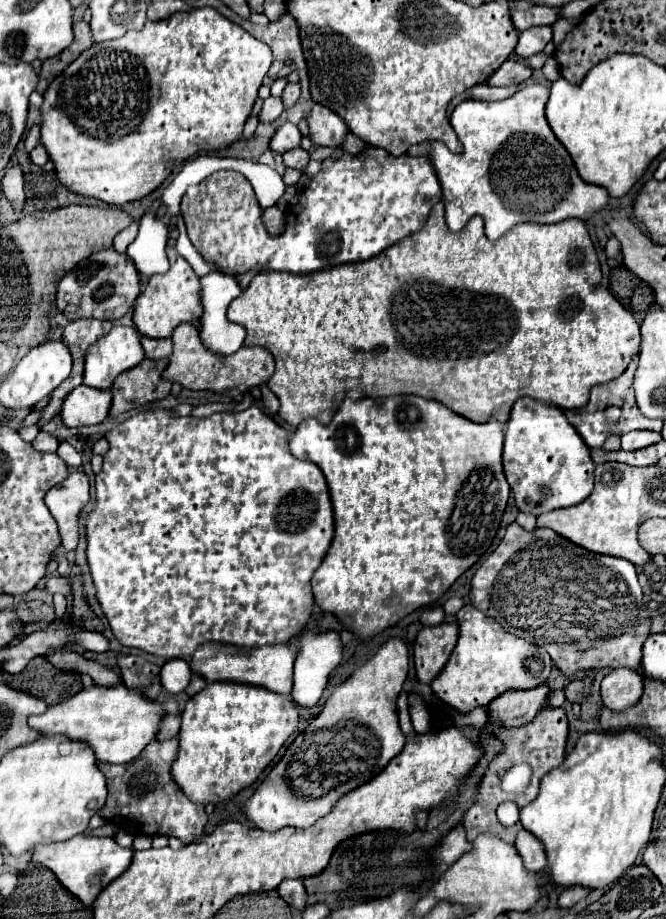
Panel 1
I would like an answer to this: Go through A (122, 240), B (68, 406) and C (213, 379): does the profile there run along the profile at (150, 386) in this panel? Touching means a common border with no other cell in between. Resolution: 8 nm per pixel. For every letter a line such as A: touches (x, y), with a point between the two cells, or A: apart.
A: apart
B: touches (110, 402)
C: touches (163, 371)

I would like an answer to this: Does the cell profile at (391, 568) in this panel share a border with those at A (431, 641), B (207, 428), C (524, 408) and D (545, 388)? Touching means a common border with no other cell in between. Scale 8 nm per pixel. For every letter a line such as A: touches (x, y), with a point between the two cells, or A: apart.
A: apart
B: touches (331, 506)
C: touches (502, 462)
D: touches (400, 394)

